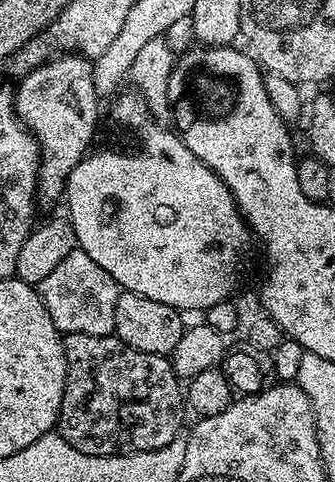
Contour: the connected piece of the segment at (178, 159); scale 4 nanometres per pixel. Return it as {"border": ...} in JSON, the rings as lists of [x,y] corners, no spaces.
{"border":[[[123,92],[111,101],[112,116],[122,127],[133,128],[140,135],[140,149],[137,152],[93,151],[80,160],[68,179],[66,219],[73,224],[79,251],[90,254],[123,291],[154,298],[154,302],[166,302],[166,306],[178,308],[184,314],[203,313],[233,295],[232,279],[236,276],[240,255],[250,241],[250,229],[236,199],[220,181],[220,175],[190,154],[175,131],[167,132],[162,125],[155,124],[160,122],[150,115],[149,106],[139,92]]]}

